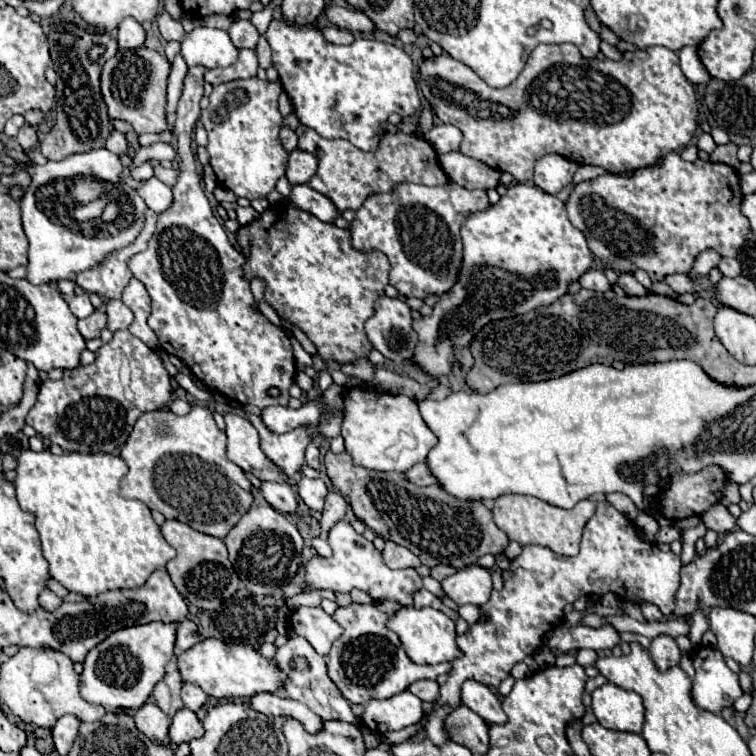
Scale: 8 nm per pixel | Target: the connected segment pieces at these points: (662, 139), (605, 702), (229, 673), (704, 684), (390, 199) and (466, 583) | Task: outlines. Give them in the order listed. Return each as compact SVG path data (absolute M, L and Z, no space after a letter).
M540 44L530 52L518 78L500 90L490 88L460 60L442 54L426 58L420 64L420 90L442 122L462 130L464 140L460 152L464 156L476 158L500 172L510 172L518 182L532 180L536 160L550 152L578 164L602 166L608 172L652 166L658 158L690 144L698 126L694 86L682 74L678 54L662 46L626 52L620 62L600 62L596 58L584 58L574 44Z
M606 682L592 692L592 710L604 728L642 732L644 706L636 692Z
M208 638L192 646L178 656L178 670L184 682L200 686L208 696L214 698L250 698L260 692L276 694L282 690L286 676L278 672L272 660L266 660L258 650L246 644L228 644L216 638Z
M698 648L692 656L694 660L694 668L696 668L696 676L692 680L692 700L698 708L720 714L722 708L728 708L734 704L734 700L738 696L742 696L740 684L738 684L738 674L734 674L726 662L724 656L716 650L716 648Z
M448 182L444 186L418 186L418 184L398 184L390 194L372 194L366 198L360 210L356 210L356 218L352 220L352 246L370 252L370 250L382 250L392 264L390 270L390 284L396 286L396 290L402 296L416 296L426 298L430 294L446 294L454 286L454 280L458 280L458 272L462 266L462 236L460 228L466 220L466 216L474 212L484 212L490 208L490 200L486 190L466 190L460 184Z
M472 564L442 580L442 588L446 596L452 598L458 606L462 604L484 606L492 592L492 580L486 568Z

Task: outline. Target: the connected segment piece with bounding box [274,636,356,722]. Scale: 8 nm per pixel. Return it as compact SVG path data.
M300 636L288 638L288 642L278 648L274 662L288 674L288 682L286 682L284 690L290 694L292 700L304 702L322 720L356 722L356 718L354 718L354 714L350 710L350 702L342 696L342 692L338 690L338 686L330 680L330 676L326 672L324 658L318 656L318 652L314 652L314 648L310 648L308 640L302 640Z

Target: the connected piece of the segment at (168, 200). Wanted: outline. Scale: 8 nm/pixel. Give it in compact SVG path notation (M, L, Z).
M150 178L142 188L138 188L138 194L144 198L148 208L156 214L166 212L166 208L170 208L172 204L172 188L160 182L158 178Z

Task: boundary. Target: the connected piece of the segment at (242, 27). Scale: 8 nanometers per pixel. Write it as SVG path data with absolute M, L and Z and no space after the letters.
M236 20L230 30L228 30L232 42L238 46L238 48L256 48L258 44L258 30L256 26L250 22L250 20Z

